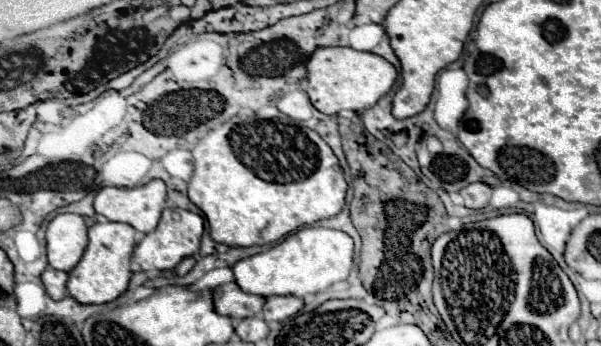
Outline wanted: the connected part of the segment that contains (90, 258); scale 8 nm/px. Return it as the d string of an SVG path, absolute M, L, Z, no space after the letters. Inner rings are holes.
M95 222L89 228L89 244L81 262L69 272L67 290L79 304L103 304L121 296L131 280L131 254L135 248L135 228L123 222Z

